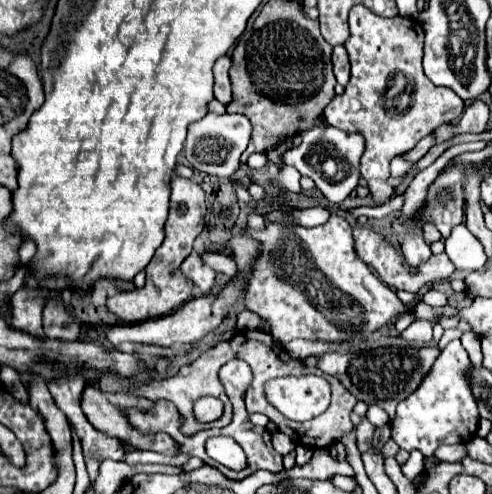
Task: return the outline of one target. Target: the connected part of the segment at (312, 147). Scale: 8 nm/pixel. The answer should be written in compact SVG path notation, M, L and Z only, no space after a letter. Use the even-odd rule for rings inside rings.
M318 123L308 131L302 131L300 137L302 137L302 143L284 155L284 163L292 167L296 163L296 169L300 171L300 175L310 177L330 203L342 203L358 187L360 157L364 153L364 137L360 133L342 131L322 123ZM330 161L334 161L334 171L326 171L326 165Z

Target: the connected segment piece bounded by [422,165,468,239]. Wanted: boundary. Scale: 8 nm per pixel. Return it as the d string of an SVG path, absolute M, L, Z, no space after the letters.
M468 165L448 167L428 187L428 203L422 209L422 221L434 221L444 239L464 219L464 193L460 187L460 171L464 171L464 167Z

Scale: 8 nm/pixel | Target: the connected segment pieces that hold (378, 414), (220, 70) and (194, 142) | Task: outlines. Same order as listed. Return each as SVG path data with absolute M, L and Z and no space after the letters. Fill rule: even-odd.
M370 405L370 407L368 407L368 413L370 413L370 423L372 423L372 425L384 427L384 425L388 423L388 413L384 413L380 407Z
M226 55L220 57L214 63L214 97L222 105L228 105L232 101L232 89L230 89L228 69L230 69L230 57L226 57Z
M206 113L200 121L192 123L192 127L188 127L188 139L186 139L186 159L188 163L192 163L198 171L204 171L208 175L216 175L216 177L232 177L238 167L240 167L240 155L244 153L248 139L250 139L250 121L244 115L216 115L216 113ZM210 155L218 155L222 161L220 163L208 163L206 159Z

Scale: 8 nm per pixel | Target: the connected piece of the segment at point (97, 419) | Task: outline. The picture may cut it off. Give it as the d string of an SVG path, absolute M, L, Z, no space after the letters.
M86 385L84 391L82 391L82 403L80 403L80 405L82 405L82 411L84 411L86 419L88 419L98 431L104 431L104 433L108 433L108 435L116 435L122 443L128 443L128 445L132 445L134 449L140 449L140 451L148 449L148 451L158 451L158 453L164 453L164 455L176 455L176 443L172 441L170 435L164 435L164 433L142 435L140 431L132 429L132 427L128 425L128 421L124 419L124 415L122 415L122 409L126 409L126 407L148 409L148 407L152 407L152 401L148 401L148 399L138 399L138 397L128 395L128 393L104 393L104 391L100 391L98 387L94 387L94 385Z

